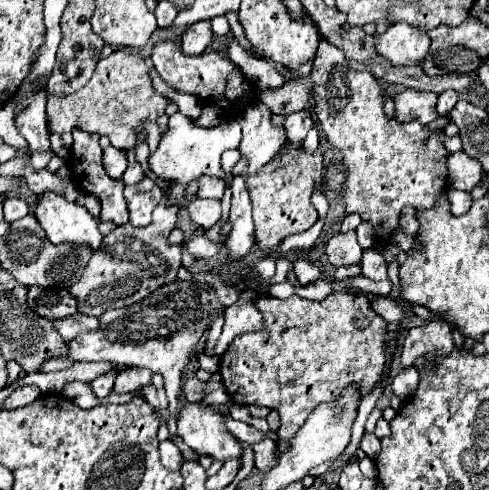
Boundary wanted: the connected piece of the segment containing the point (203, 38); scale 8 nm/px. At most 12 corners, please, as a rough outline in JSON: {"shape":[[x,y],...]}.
{"shape":[[210,20],[190,24],[182,34],[186,54],[202,54],[212,40]]}

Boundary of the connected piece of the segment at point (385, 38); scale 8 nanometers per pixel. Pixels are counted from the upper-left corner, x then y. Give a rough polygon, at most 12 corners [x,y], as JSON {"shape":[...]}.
{"shape":[[408,24],[376,38],[376,52],[394,66],[420,66],[430,36]]}

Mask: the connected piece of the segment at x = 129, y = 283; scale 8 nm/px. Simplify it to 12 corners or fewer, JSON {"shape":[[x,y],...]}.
{"shape":[[162,196],[146,228],[106,236],[70,288],[82,314],[130,306],[176,280]]}

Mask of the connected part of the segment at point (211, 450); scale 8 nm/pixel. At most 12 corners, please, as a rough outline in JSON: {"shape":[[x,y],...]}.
{"shape":[[184,404],[178,436],[212,460],[242,456],[220,412]]}

